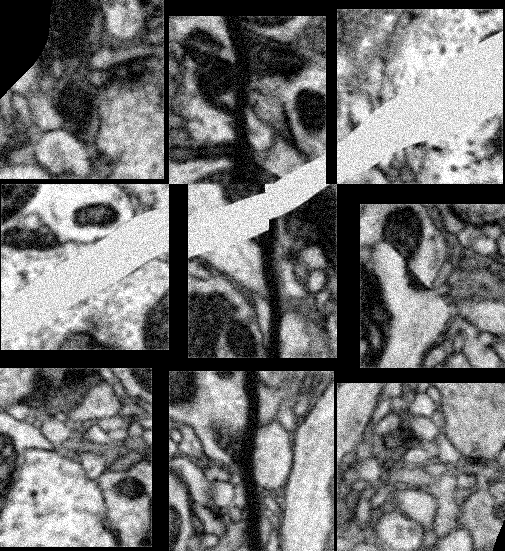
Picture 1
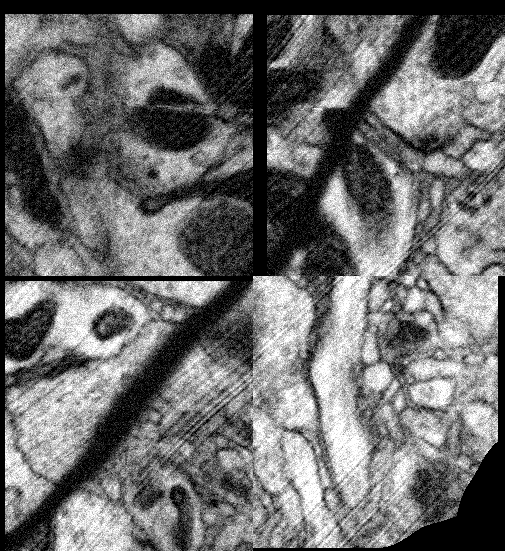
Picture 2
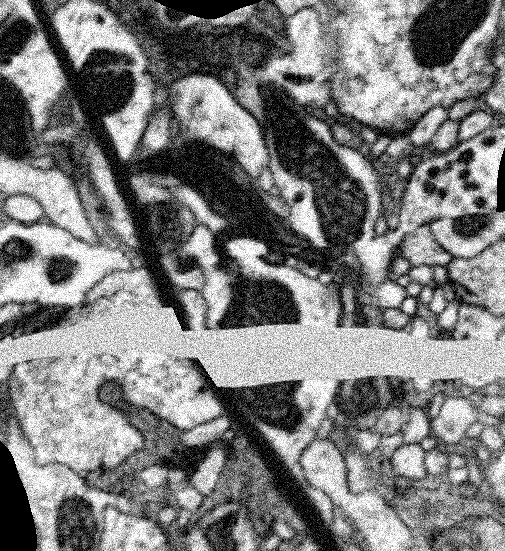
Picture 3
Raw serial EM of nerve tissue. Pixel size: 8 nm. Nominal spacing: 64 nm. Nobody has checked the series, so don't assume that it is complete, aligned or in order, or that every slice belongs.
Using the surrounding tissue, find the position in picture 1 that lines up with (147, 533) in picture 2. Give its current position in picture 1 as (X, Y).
(112, 523)

